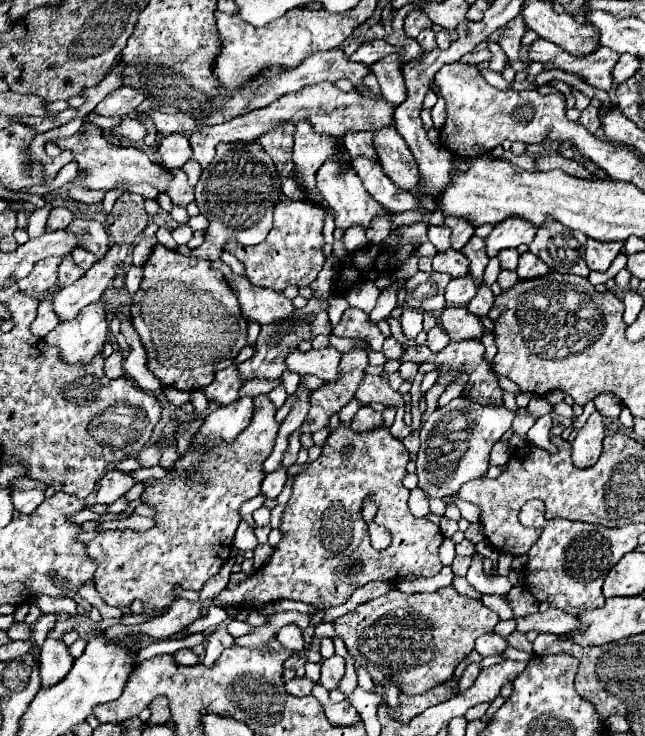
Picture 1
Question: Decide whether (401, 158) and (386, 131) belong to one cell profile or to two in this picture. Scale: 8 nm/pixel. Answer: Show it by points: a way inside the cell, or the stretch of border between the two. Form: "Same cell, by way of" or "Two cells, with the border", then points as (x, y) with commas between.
Same cell, by way of (405, 156)

